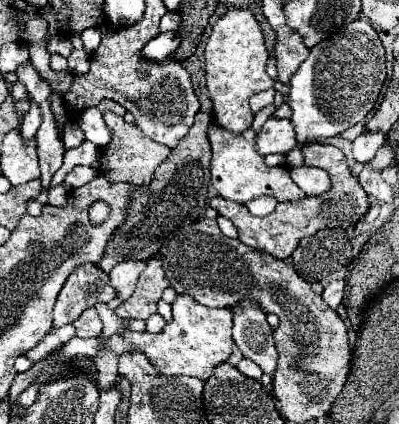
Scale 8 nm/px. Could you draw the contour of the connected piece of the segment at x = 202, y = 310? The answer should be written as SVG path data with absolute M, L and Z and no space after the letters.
M178 294L172 302L172 314L174 320L166 326L162 334L150 334L150 332L126 332L124 336L114 334L106 340L106 346L110 346L116 354L122 354L122 350L142 350L152 366L166 376L196 376L200 380L208 380L214 368L222 362L226 362L232 354L234 340L232 340L232 312L228 308L208 308L196 302L192 296Z

